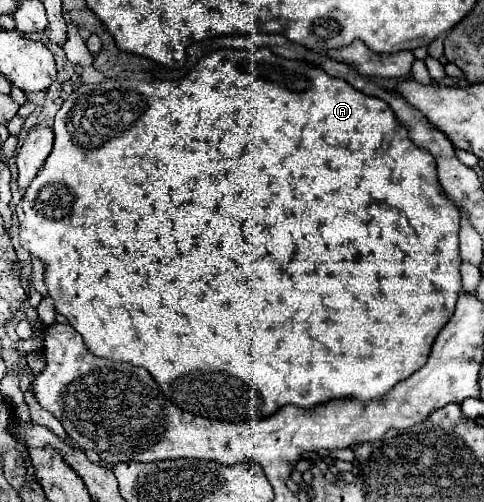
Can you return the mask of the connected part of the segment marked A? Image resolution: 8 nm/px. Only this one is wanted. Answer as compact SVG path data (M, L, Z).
M232 36L208 38L208 40L196 42L194 46L188 48L186 64L178 70L176 80L156 80L156 82L106 80L106 82L100 82L100 84L94 84L94 86L90 86L90 84L80 86L78 90L74 90L64 100L62 108L58 110L58 114L54 118L52 130L54 130L54 148L52 148L50 156L46 158L46 164L42 166L38 176L28 186L24 198L16 206L16 214L18 214L18 222L20 222L20 244L32 256L38 256L44 262L44 266L46 266L44 282L48 286L48 294L54 300L54 308L56 308L56 312L64 314L68 318L68 322L82 334L86 346L96 356L104 356L104 358L110 358L110 360L126 360L130 364L144 366L154 376L154 380L158 382L158 386L166 394L166 398L172 400L176 406L180 406L186 412L192 412L192 414L198 414L198 416L204 416L204 418L210 418L210 420L252 422L252 420L260 420L260 418L274 414L280 406L286 406L286 404L294 404L294 406L300 406L300 408L306 410L306 408L312 408L312 406L318 406L318 404L324 404L324 402L330 402L330 400L340 400L340 398L356 398L360 402L378 400L390 388L394 388L398 382L406 380L410 374L414 374L418 368L422 368L426 364L426 358L430 354L430 348L432 348L438 332L454 314L456 300L462 292L462 280L460 280L462 260L460 260L460 254L458 254L460 212L440 188L438 174L436 174L436 162L434 162L432 154L414 146L414 142L408 136L408 130L401 122L398 122L396 114L390 110L390 106L384 100L380 100L376 96L364 96L364 92L352 88L344 80L336 80L336 78L328 76L318 66L308 66L308 64L298 62L298 60L280 58L274 52L270 52L268 48L246 50L244 44L234 40Z

